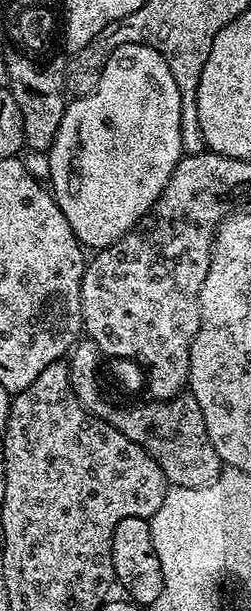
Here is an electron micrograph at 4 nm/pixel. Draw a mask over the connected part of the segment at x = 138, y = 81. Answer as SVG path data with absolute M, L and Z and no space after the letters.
M149 44L137 46L118 46L111 51L102 67L100 82L87 96L71 99L66 105L66 113L60 122L60 130L56 130L56 138L52 142L48 159L50 159L50 182L55 202L60 206L64 218L68 218L68 226L76 234L79 244L90 250L101 250L115 244L125 232L131 232L138 221L149 216L151 208L160 198L164 186L168 186L168 178L172 178L172 170L176 170L178 161L182 159L182 95L176 86L176 78L168 66L168 62Z

